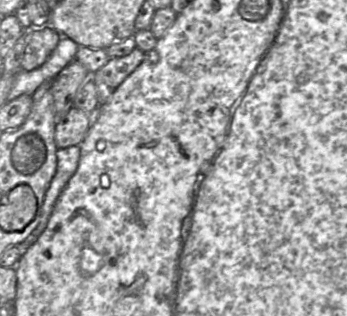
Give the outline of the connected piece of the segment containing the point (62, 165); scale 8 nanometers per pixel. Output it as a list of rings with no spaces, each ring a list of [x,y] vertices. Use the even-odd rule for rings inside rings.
[[[80,145],[57,149],[56,172],[45,193],[39,224],[28,236],[28,244],[35,241],[43,230],[45,230],[59,195],[77,170],[80,152]]]

